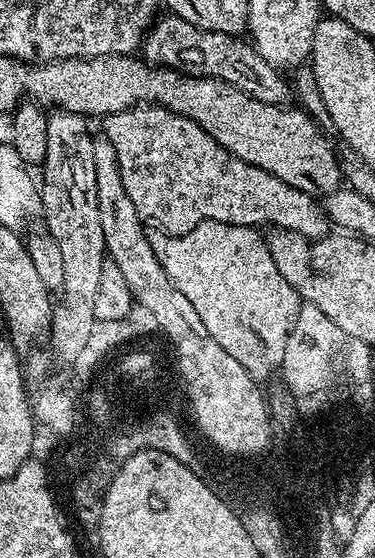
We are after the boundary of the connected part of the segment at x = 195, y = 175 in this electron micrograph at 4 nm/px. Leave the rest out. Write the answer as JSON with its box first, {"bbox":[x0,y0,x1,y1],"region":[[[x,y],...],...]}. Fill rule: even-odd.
{"bbox":[102,105,329,240],"region":[[[140,105],[130,111],[108,115],[102,120],[102,134],[117,151],[117,161],[121,169],[121,181],[125,181],[125,193],[133,201],[133,209],[145,220],[148,228],[163,231],[167,235],[184,235],[205,221],[221,221],[229,225],[254,227],[256,229],[278,229],[304,235],[309,240],[322,239],[329,231],[326,211],[321,209],[316,196],[307,195],[293,185],[285,185],[273,173],[233,157],[197,121],[191,121],[181,113],[164,107]]]}

